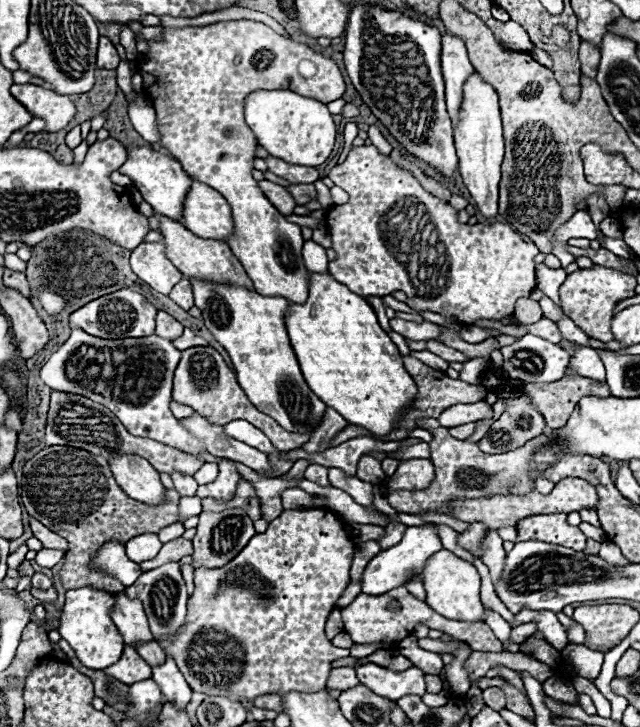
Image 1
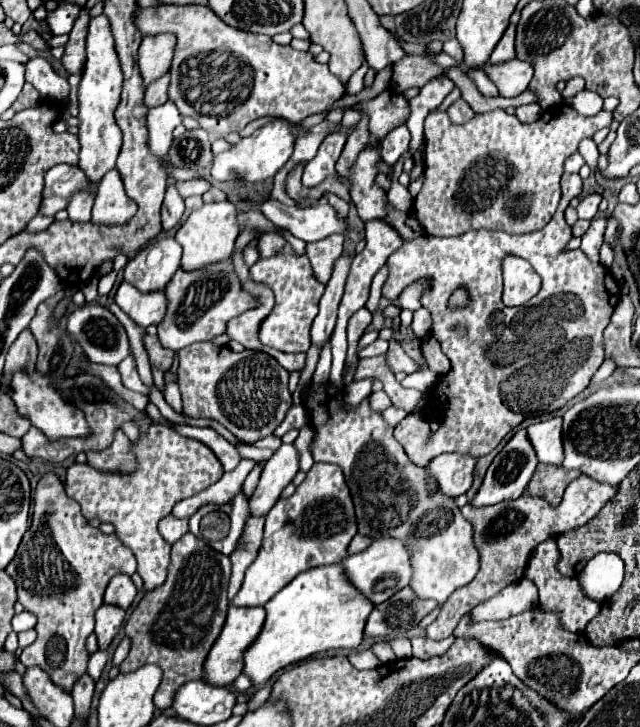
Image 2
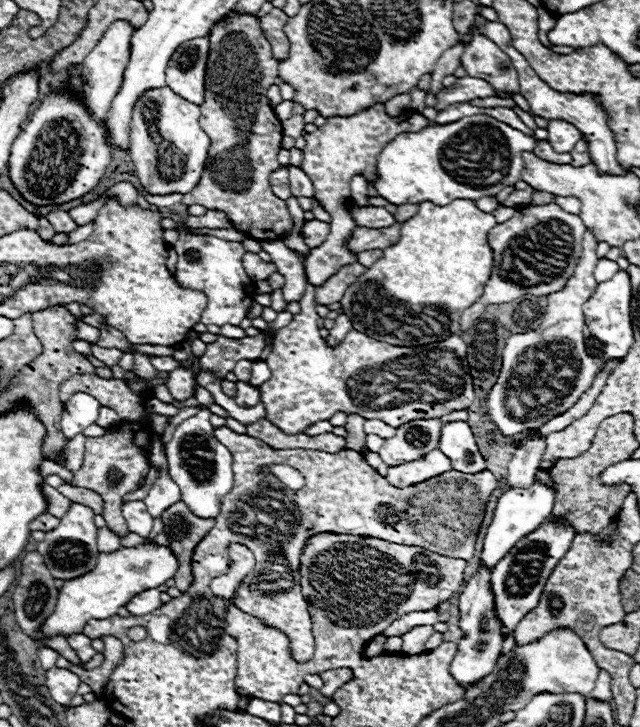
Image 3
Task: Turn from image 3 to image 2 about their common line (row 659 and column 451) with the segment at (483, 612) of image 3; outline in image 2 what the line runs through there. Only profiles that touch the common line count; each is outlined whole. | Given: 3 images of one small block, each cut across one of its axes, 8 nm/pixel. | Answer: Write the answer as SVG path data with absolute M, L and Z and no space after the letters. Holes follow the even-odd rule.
M440 454L436 460L430 460L426 472L434 482L436 492L456 498L464 494L472 484L472 470L476 458L472 456L454 456L454 454Z

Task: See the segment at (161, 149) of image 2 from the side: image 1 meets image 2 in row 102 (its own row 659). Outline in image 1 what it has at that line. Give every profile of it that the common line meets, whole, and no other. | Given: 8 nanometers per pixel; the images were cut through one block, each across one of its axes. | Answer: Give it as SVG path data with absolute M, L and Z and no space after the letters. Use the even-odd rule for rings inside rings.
M166 654L164 664L158 664L152 668L152 680L156 680L162 688L162 694L166 696L166 700L174 702L178 708L184 708L190 702L192 696L192 688L186 684L184 676L178 672L176 662L172 662L172 656Z

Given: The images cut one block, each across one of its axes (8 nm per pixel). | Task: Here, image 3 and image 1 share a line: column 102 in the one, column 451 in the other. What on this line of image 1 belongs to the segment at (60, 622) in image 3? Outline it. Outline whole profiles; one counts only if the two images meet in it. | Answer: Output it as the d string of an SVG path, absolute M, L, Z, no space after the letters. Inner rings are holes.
M448 550L436 552L428 564L424 564L424 588L426 588L426 602L436 610L438 614L452 618L452 620L482 620L484 618L484 606L480 602L480 574L478 570L454 556Z

